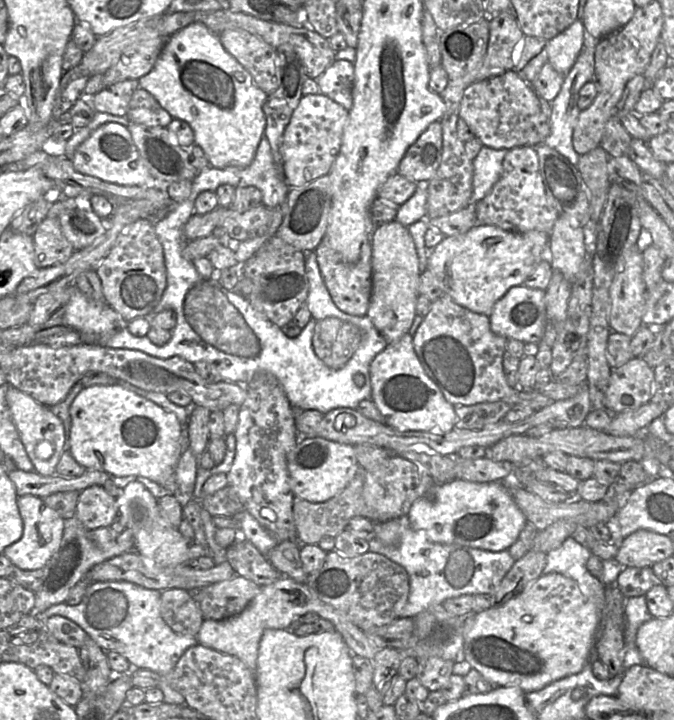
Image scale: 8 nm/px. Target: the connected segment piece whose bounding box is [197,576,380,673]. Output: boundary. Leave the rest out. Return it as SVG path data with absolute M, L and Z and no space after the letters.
M281 576L275 582L261 586L260 592L241 613L222 620L203 620L197 640L206 647L237 657L254 673L263 632L266 629L287 629L294 616L302 616L307 612L316 612L321 618L332 622L354 655L373 661L376 651L380 650L343 613L322 602L305 583L298 583L288 576Z

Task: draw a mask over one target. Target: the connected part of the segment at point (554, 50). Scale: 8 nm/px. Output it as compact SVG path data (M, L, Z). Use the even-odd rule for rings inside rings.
M576 19L563 32L547 41L548 62L566 75L575 64L584 42L584 25Z

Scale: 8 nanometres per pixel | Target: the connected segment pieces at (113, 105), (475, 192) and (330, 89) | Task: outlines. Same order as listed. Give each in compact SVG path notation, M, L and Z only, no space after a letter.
M125 79L93 95L93 110L125 116L133 92L139 87L138 79Z
M483 146L473 160L473 182L470 203L476 204L484 198L500 179L503 160L508 149Z
M341 59L335 61L316 80L320 93L349 111L353 105L352 88L354 63Z

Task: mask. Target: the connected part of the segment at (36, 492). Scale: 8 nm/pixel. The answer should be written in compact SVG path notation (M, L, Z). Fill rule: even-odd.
M14 469L8 472L8 477L13 482L18 496L29 494L40 498L57 492L81 492L93 485L103 486L109 478L112 478L104 471L93 469L86 469L77 477L43 476L35 471L25 472Z

